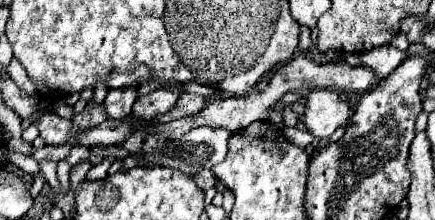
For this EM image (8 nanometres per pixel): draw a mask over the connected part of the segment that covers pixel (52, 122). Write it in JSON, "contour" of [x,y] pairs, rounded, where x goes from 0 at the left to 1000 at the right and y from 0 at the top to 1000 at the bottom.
{"contour":[[[106,514],[101,532],[92,532],[87,577],[92,577],[92,623],[110,659],[143,659],[161,623],[170,623],[166,550],[152,550],[152,541],[133,532],[129,514]]]}

